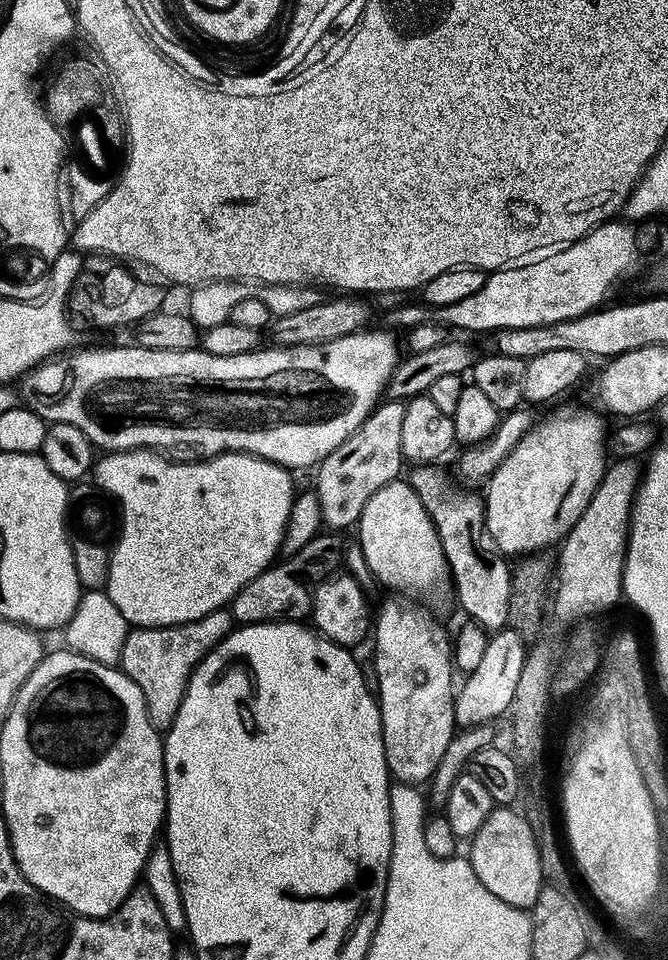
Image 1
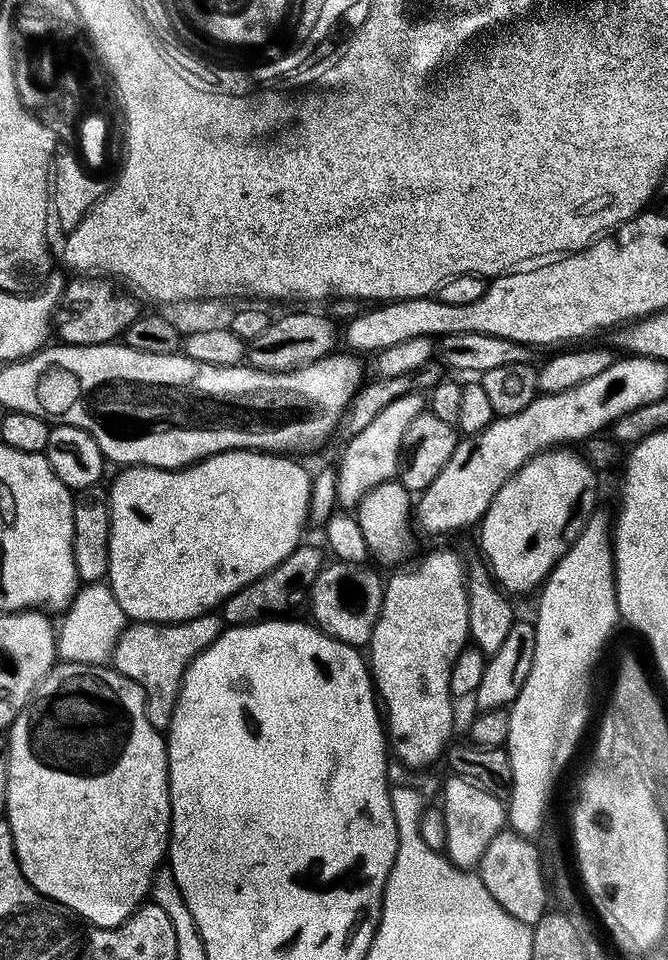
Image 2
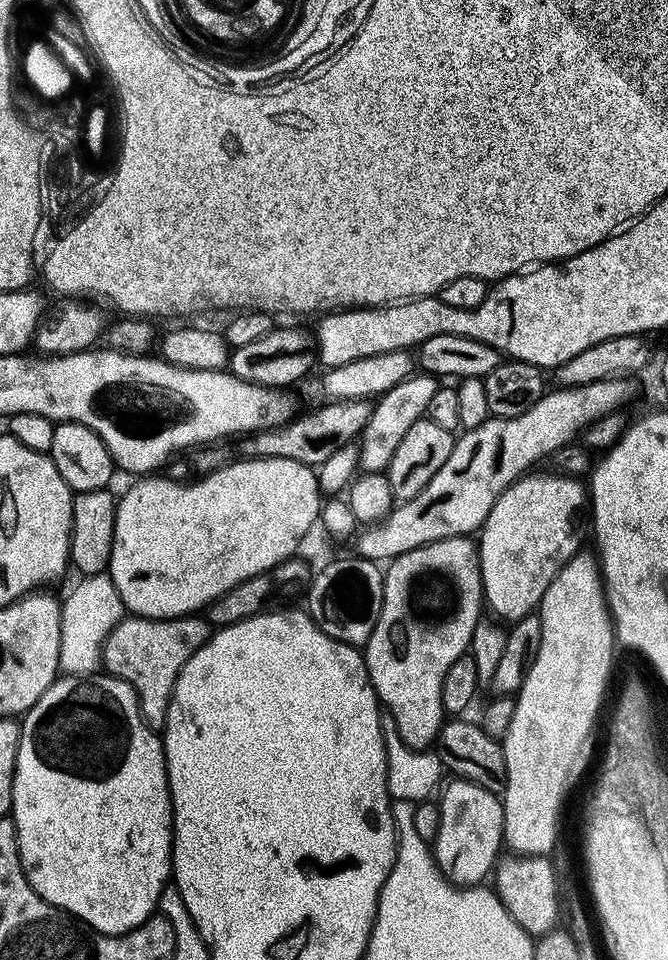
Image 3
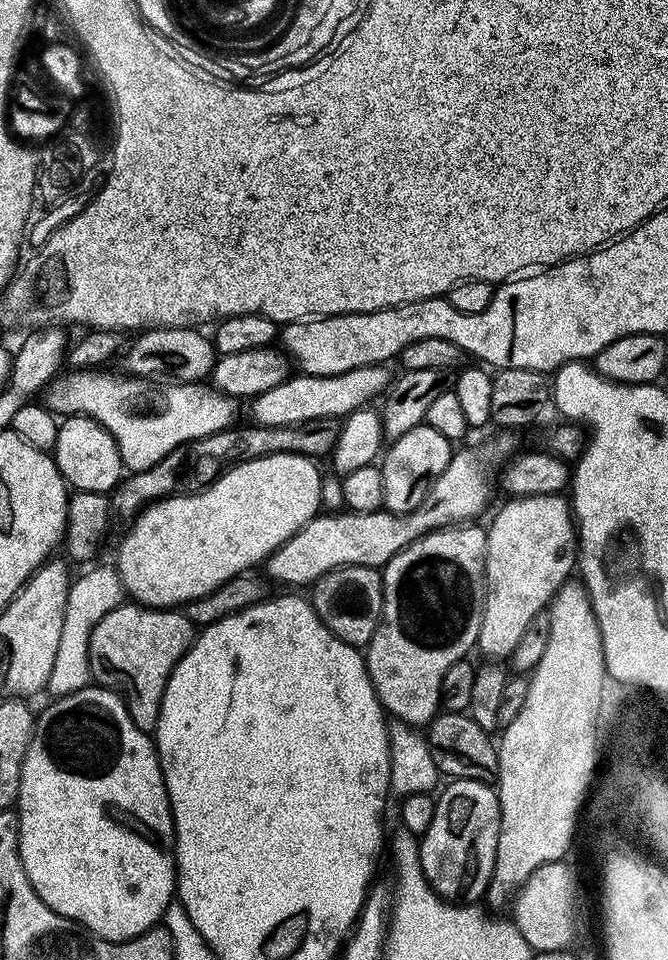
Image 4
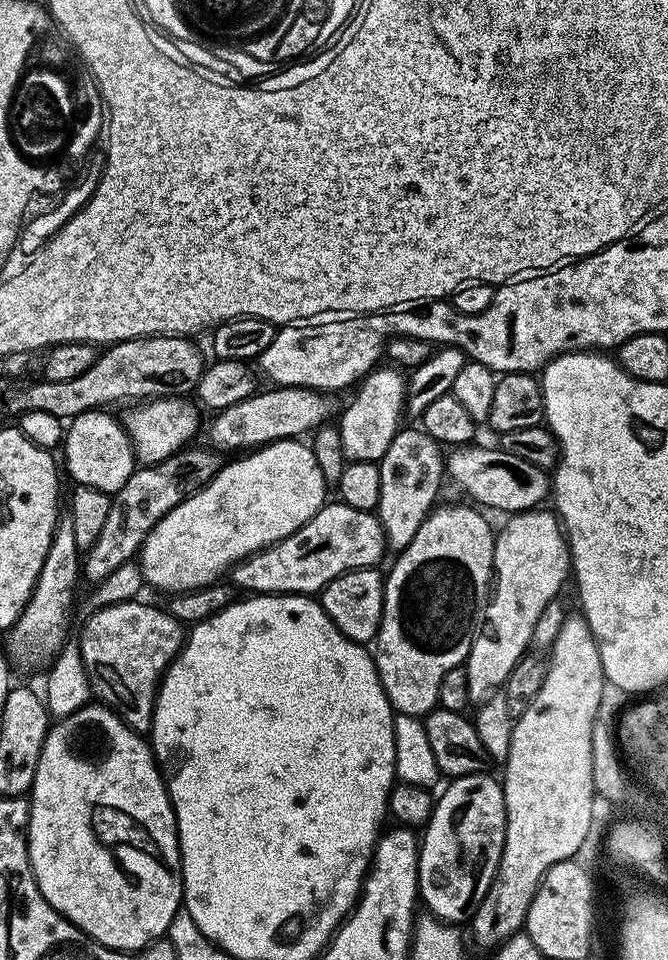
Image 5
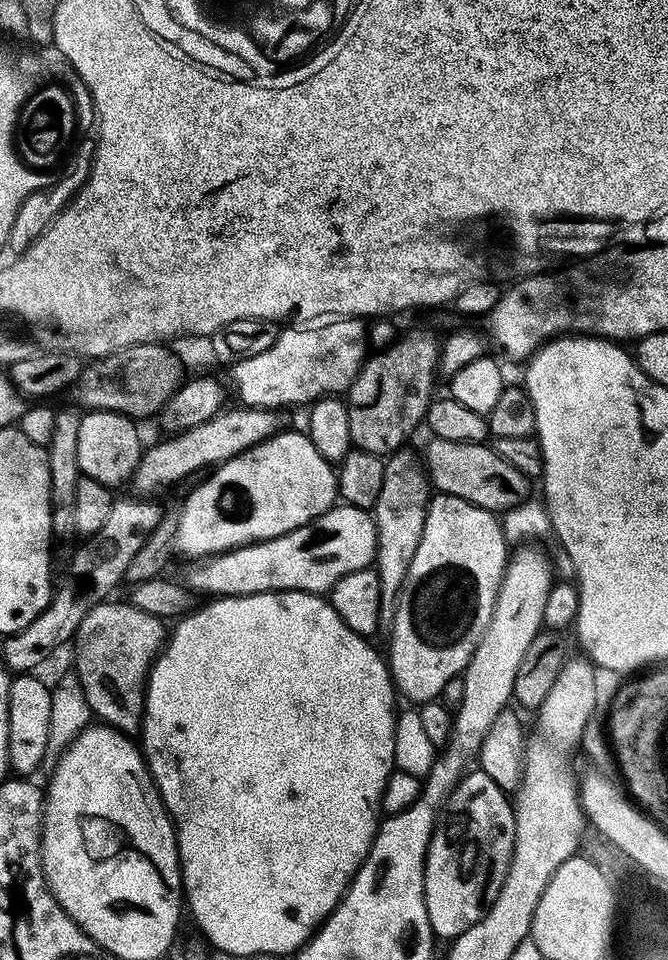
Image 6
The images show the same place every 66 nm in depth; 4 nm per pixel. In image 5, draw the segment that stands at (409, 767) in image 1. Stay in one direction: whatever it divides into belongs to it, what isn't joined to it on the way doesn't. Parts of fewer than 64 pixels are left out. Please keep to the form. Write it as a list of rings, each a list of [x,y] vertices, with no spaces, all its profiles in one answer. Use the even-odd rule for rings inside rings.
[[[464,504],[439,508],[428,513],[418,534],[414,534],[414,542],[398,553],[392,569],[384,576],[384,613],[374,641],[376,673],[380,676],[386,698],[397,713],[419,718],[437,707],[444,673],[467,661],[472,639],[482,623],[484,606],[490,599],[490,589],[494,584],[492,559],[496,538],[494,528],[483,516],[485,513]]]

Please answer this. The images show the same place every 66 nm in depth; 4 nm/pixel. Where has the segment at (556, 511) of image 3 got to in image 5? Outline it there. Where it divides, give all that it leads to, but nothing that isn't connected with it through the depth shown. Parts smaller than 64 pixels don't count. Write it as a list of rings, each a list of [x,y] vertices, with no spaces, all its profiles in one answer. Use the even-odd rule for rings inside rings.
[[[542,511],[509,515],[504,529],[495,533],[492,559],[494,587],[463,665],[468,675],[469,701],[480,702],[495,697],[503,689],[516,663],[529,651],[528,642],[540,626],[543,610],[551,600],[561,595],[560,587],[567,580],[569,583],[572,555],[568,553],[568,541],[555,511]]]

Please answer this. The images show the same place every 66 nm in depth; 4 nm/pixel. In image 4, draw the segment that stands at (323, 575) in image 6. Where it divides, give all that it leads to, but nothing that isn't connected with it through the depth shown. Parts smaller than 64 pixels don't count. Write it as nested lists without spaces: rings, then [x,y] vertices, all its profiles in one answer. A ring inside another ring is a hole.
[[[500,434],[497,440],[489,444],[464,448],[461,452],[460,449],[453,451],[446,470],[429,484],[424,500],[413,512],[397,514],[387,510],[345,510],[313,516],[308,521],[312,527],[312,581],[347,564],[383,569],[394,554],[414,543],[419,536],[425,536],[437,528],[450,528],[475,521],[475,516],[487,506],[492,496],[492,482],[494,486],[502,465],[517,451],[516,440],[512,436],[515,435]]]

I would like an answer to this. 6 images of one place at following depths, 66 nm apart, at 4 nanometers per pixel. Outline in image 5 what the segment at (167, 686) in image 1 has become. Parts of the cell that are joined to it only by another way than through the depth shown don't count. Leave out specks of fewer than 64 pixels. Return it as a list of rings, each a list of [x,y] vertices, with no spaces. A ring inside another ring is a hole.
[[[133,598],[120,604],[105,604],[95,609],[96,613],[84,624],[80,632],[78,647],[80,660],[84,664],[84,673],[88,675],[91,695],[106,708],[111,708],[127,728],[144,734],[151,729],[152,711],[156,705],[156,689],[165,668],[172,663],[177,652],[184,647],[186,639],[185,625],[175,620],[163,607],[143,604],[143,599]]]

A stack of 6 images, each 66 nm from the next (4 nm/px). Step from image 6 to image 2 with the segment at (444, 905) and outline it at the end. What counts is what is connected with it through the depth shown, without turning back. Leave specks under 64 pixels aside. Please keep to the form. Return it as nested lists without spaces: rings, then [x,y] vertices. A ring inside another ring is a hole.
[[[453,775],[452,780],[444,784],[444,802],[446,842],[443,851],[458,868],[472,870],[479,865],[486,846],[496,837],[506,824],[506,804],[501,797],[482,790],[474,782],[463,776]]]

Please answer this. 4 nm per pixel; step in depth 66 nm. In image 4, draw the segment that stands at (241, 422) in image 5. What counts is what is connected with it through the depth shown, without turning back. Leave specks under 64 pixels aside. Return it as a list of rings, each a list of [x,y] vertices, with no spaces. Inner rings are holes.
[[[372,365],[340,375],[312,376],[304,373],[291,375],[278,386],[253,397],[250,408],[251,421],[267,428],[277,428],[280,425],[346,417],[357,409],[369,405],[378,394],[383,395],[389,389],[392,374],[389,374],[388,370],[385,365]]]

